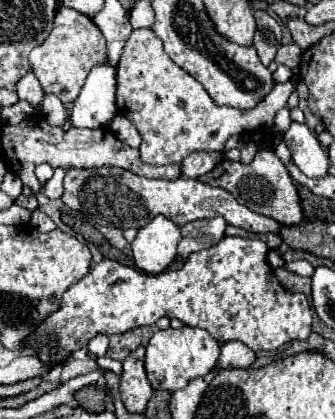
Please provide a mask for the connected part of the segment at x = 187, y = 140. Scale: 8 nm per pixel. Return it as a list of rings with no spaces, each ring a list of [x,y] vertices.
[[[135,29],[129,35],[117,65],[117,113],[127,117],[141,133],[143,143],[139,147],[139,153],[141,153],[141,159],[151,165],[181,163],[193,151],[223,151],[225,141],[233,135],[269,131],[273,127],[275,113],[287,107],[287,99],[293,91],[295,91],[295,85],[287,81],[287,83],[275,85],[271,93],[263,99],[263,103],[259,103],[253,109],[233,109],[229,105],[217,105],[195,77],[191,77],[187,71],[183,71],[179,65],[175,65],[169,59],[169,55],[163,51],[161,39],[151,29]]]

